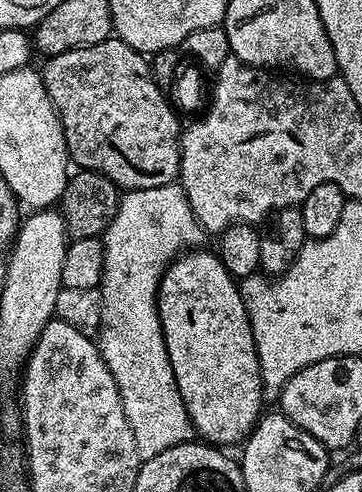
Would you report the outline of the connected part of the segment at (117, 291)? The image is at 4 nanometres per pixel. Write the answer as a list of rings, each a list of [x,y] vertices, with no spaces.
[[[172,183],[161,187],[124,192],[119,199],[117,215],[113,215],[109,227],[103,232],[101,238],[105,247],[105,267],[103,284],[98,288],[99,296],[103,299],[103,310],[97,344],[99,354],[105,359],[117,383],[121,403],[125,407],[125,419],[129,419],[133,439],[137,439],[137,451],[143,459],[161,455],[161,451],[169,451],[169,447],[177,447],[196,436],[187,414],[187,405],[181,399],[181,391],[175,382],[173,367],[169,363],[169,355],[161,331],[159,284],[168,265],[184,251],[191,251],[202,246],[199,244],[202,243],[203,237],[205,238],[205,230],[193,215],[193,207],[189,207],[189,199],[185,195],[183,186]]]

